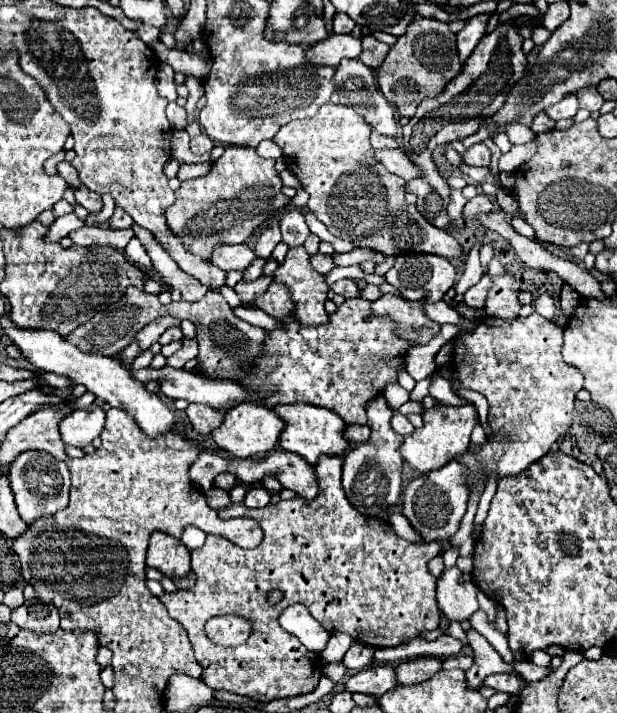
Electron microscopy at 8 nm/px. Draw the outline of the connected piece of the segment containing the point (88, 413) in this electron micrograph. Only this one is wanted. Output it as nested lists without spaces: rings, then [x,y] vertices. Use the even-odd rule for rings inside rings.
[[[99,406],[73,410],[59,424],[61,438],[65,444],[85,448],[91,444],[93,438],[101,434],[103,422],[105,422],[105,412]]]

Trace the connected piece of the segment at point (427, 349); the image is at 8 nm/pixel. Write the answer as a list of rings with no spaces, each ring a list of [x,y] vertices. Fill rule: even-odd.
[[[443,324],[441,332],[429,344],[425,344],[425,346],[413,346],[411,350],[407,350],[407,354],[405,354],[405,369],[416,382],[427,378],[429,374],[433,374],[433,370],[437,368],[435,354],[459,330],[461,328],[457,324]]]

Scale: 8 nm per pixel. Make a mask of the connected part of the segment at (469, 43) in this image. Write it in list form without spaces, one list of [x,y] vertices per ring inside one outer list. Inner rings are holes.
[[[479,14],[473,16],[465,28],[457,34],[457,50],[459,50],[459,58],[463,58],[463,62],[469,58],[469,54],[475,50],[477,42],[483,38],[485,34],[485,26],[487,26],[489,14]]]

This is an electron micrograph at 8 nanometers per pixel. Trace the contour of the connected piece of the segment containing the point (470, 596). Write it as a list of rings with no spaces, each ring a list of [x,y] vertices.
[[[453,566],[441,574],[437,580],[436,601],[439,609],[450,622],[461,623],[469,619],[474,609],[479,609],[477,592],[479,587],[471,582],[463,572]]]

